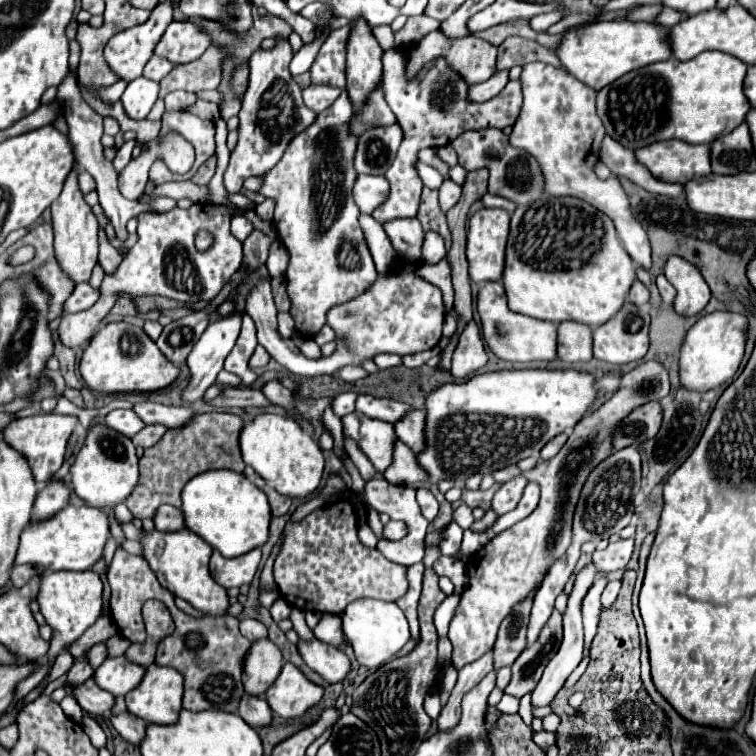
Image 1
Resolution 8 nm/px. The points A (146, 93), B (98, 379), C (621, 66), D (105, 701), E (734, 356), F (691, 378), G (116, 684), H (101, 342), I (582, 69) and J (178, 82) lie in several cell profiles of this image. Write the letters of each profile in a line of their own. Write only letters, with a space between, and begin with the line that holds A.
A
B H
C I
D
E F
G
J

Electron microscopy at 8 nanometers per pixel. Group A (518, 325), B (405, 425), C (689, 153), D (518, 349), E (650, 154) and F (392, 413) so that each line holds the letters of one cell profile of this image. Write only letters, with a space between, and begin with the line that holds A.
A D
B
C E
F

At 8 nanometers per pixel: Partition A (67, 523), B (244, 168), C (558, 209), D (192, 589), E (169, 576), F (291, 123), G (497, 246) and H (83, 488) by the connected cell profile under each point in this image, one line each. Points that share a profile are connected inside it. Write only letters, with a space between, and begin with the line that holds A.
A
B F
C
D E
G
H

